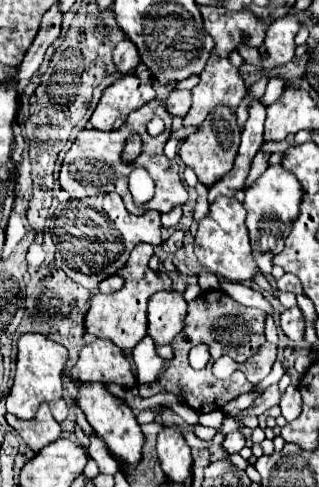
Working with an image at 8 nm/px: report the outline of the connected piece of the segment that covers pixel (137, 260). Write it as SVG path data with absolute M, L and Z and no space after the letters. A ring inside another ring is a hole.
M138 245L138 249L132 251L126 267L122 271L118 271L118 275L122 275L126 279L124 287L116 293L110 295L94 295L90 299L90 309L86 313L86 331L98 339L110 339L116 347L120 349L134 349L148 333L148 299L158 293L158 291L170 291L172 289L172 281L168 275L156 275L150 267L148 261L152 257L154 249L152 245Z

